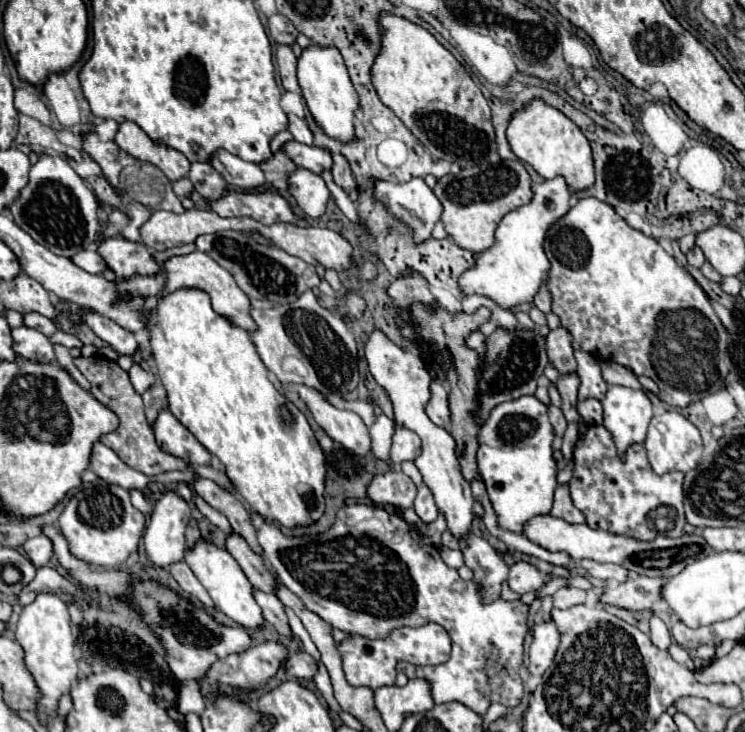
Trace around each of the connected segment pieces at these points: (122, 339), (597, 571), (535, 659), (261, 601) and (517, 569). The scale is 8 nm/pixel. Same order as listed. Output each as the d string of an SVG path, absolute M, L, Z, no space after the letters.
M83 310L83 316L85 316L85 324L103 340L107 342L117 354L123 354L123 356L135 356L137 350L139 350L139 344L135 340L135 336L121 328L119 324L115 324L111 318L107 316L101 316L101 314L95 314L93 310Z
M579 560L577 562L589 576L599 580L613 580L613 582L625 582L629 578L629 570L617 564L599 564L593 560Z
M541 622L533 628L533 640L529 646L529 666L533 676L541 676L553 662L559 646L559 630L553 622Z
M255 590L255 600L257 604L263 608L263 614L265 614L265 620L269 624L273 624L273 628L283 634L285 638L293 638L293 632L289 628L289 622L287 622L287 614L283 610L283 604L279 602L277 596L273 594L265 594L265 592L259 592Z
M517 562L509 568L507 584L513 592L525 594L525 592L537 592L545 582L535 566L531 566L527 562Z

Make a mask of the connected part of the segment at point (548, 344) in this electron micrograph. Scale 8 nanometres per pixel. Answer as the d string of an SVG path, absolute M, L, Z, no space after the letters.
M565 328L551 330L545 338L545 350L549 356L549 364L557 368L559 374L573 374L575 372L575 358L573 358L573 346L571 336Z

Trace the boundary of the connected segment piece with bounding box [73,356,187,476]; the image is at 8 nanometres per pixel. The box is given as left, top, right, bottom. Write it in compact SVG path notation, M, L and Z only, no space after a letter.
M79 356L73 362L79 368L79 372L91 382L91 394L99 402L103 402L103 406L107 406L111 412L115 412L117 418L119 418L117 430L101 436L101 442L105 446L109 446L127 466L131 466L133 470L137 470L137 472L141 472L145 476L157 476L157 474L167 472L167 470L185 470L187 468L187 462L183 462L181 458L175 458L171 454L165 454L159 448L159 444L155 442L153 428L145 420L143 400L133 390L131 382L129 382L129 374L125 370L121 370L117 362L111 362L111 360L103 358L103 356L91 356L91 358L81 358Z

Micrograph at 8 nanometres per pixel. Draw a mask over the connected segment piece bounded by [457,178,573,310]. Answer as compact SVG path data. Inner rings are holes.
M553 178L533 186L533 198L529 204L505 214L495 230L495 244L483 250L475 258L475 266L467 268L459 276L459 288L463 294L481 294L491 298L499 308L513 310L521 304L531 304L539 288L547 282L551 264L547 262L543 242L547 230L571 208L571 192L563 178Z

